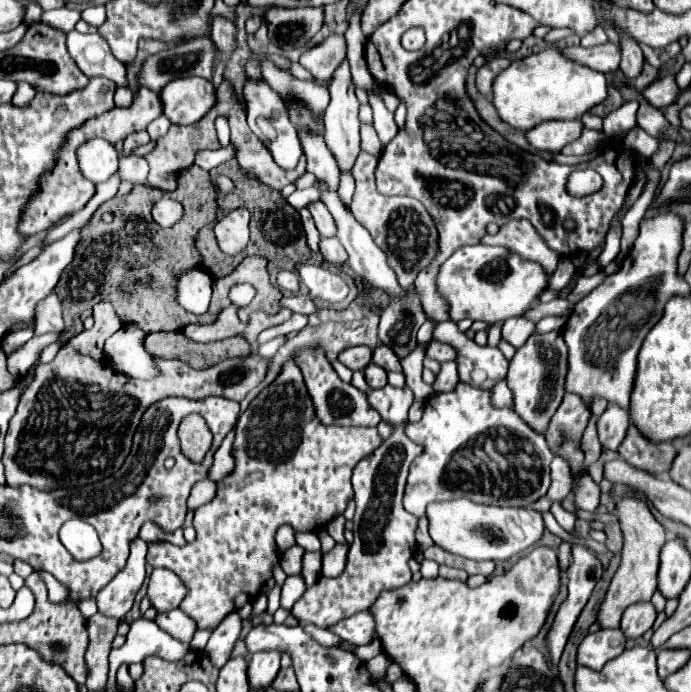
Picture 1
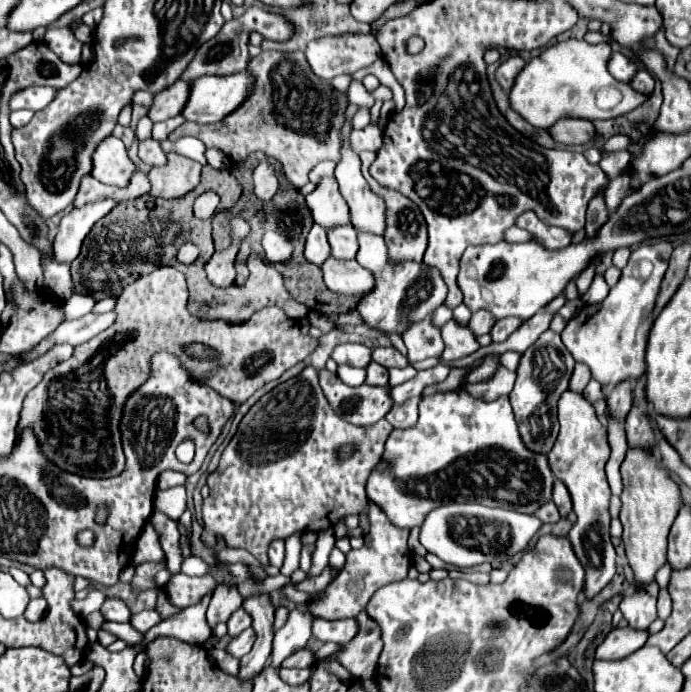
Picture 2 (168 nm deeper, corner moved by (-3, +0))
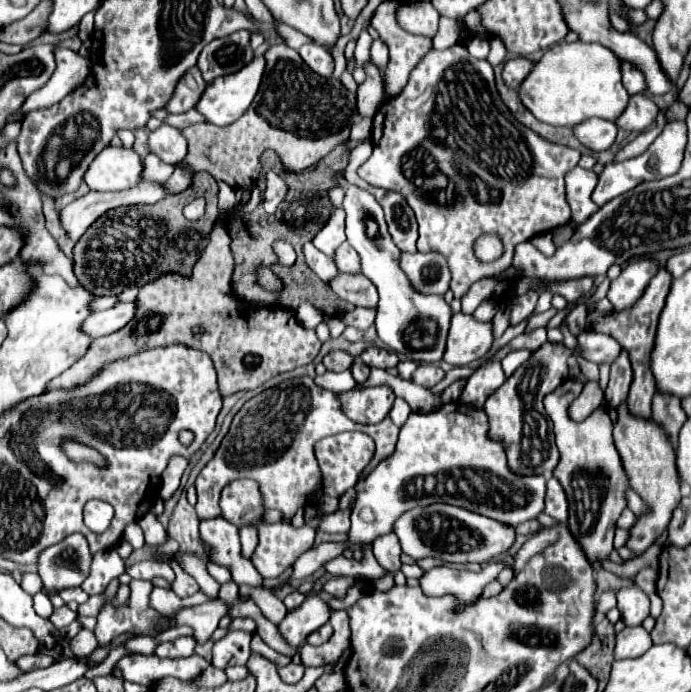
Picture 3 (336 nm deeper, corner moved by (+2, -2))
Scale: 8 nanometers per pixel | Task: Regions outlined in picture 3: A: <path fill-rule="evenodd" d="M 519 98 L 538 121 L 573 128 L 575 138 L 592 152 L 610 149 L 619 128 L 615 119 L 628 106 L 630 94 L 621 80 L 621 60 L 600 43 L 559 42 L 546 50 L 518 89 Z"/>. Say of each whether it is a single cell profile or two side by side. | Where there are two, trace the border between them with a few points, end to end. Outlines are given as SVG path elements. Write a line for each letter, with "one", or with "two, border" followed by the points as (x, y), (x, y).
A: two, border (614, 121), (594, 116), (583, 120), (573, 128)

